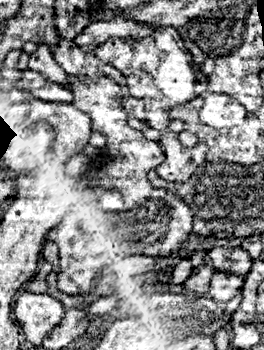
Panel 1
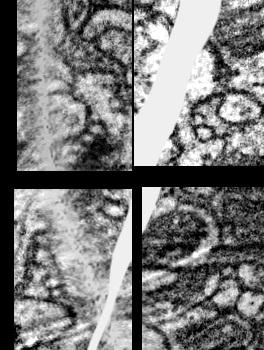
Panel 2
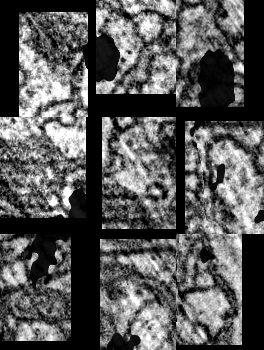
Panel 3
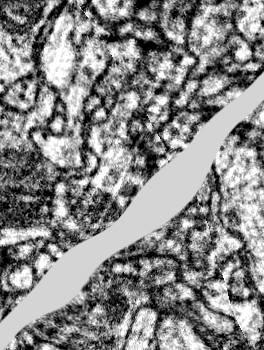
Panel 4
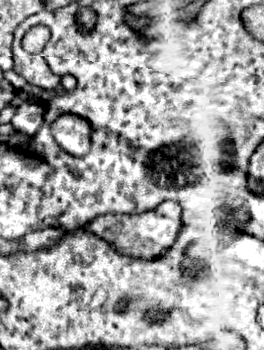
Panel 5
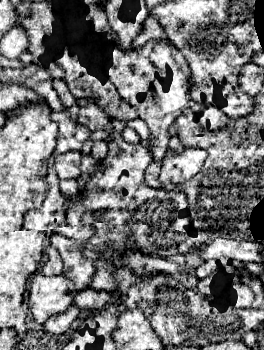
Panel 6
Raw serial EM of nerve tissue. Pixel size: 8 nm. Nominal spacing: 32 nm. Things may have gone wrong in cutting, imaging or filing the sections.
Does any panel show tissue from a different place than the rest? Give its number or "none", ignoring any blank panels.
5

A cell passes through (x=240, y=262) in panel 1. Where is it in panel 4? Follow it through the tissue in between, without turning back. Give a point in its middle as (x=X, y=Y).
(x=20, y=253)

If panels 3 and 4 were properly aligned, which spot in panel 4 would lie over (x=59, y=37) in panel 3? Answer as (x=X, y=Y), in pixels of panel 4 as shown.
(x=18, y=10)

